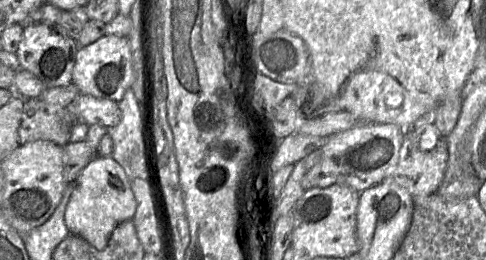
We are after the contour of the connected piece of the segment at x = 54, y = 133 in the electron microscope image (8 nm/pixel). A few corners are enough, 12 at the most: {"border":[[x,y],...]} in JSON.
{"border":[[25,99],[19,143],[70,142],[75,118],[66,107]]}

